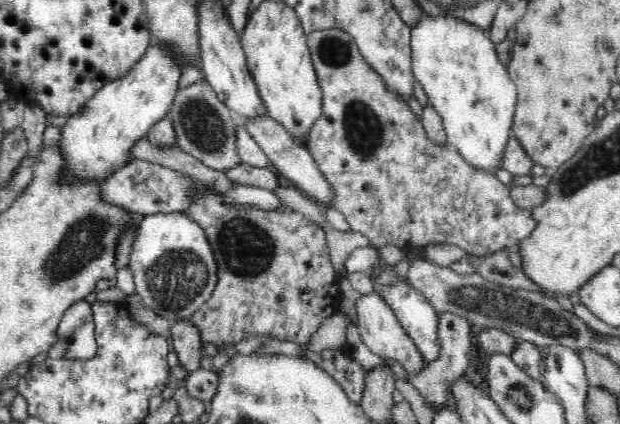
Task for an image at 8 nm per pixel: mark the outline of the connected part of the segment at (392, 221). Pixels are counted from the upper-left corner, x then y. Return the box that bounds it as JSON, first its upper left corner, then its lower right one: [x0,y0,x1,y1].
[304,27,535,256]

